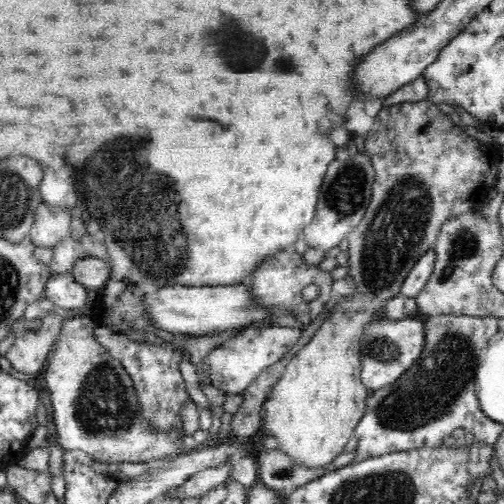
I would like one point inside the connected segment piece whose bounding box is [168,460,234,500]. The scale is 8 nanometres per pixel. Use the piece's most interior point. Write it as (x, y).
(197, 486)

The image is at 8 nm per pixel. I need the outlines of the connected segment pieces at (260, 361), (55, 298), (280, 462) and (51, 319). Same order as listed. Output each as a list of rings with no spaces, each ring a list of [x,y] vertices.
[[[272,326],[272,328],[248,328],[242,334],[238,334],[234,340],[228,340],[220,346],[216,346],[208,356],[204,358],[202,370],[210,378],[210,386],[216,390],[222,390],[226,396],[244,396],[250,386],[262,376],[264,370],[278,364],[288,352],[302,346],[302,342],[308,338],[308,330],[298,328],[284,328],[284,326]]]
[[[58,274],[50,276],[50,282],[46,284],[46,298],[60,308],[66,310],[82,310],[88,300],[88,292],[84,284],[76,282],[74,274]]]
[[[260,450],[256,460],[258,460],[258,466],[260,466],[260,480],[266,486],[270,486],[270,488],[280,490],[284,494],[284,498],[286,498],[286,496],[292,496],[300,486],[306,486],[312,480],[316,480],[316,476],[322,478],[330,470],[334,472],[338,468],[354,464],[356,456],[358,456],[358,452],[344,452],[338,460],[334,460],[334,464],[326,466],[324,470],[304,470],[304,468],[298,468],[280,450],[272,450],[272,452]]]
[[[50,312],[42,318],[42,328],[38,332],[24,330],[24,334],[14,340],[12,348],[6,354],[14,370],[30,374],[34,378],[40,374],[40,370],[44,368],[46,360],[54,350],[54,342],[62,332],[60,320],[60,316]]]

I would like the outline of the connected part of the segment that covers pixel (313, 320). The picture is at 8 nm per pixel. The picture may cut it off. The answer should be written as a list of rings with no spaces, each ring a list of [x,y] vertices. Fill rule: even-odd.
[[[286,250],[286,252],[280,252],[280,254],[274,254],[274,258],[268,258],[260,268],[258,272],[254,274],[254,278],[250,278],[248,282],[244,284],[250,284],[254,286],[254,294],[258,294],[260,302],[264,302],[266,306],[278,306],[278,308],[286,308],[286,310],[294,310],[296,312],[296,318],[298,322],[302,322],[304,326],[308,328],[314,328],[320,318],[326,314],[328,306],[336,300],[336,294],[332,290],[332,284],[334,284],[334,278],[330,274],[330,270],[324,270],[320,266],[308,266],[304,262],[304,256],[296,254],[294,250]],[[310,284],[316,284],[320,288],[320,294],[316,300],[312,302],[306,302],[302,298],[302,290]]]

